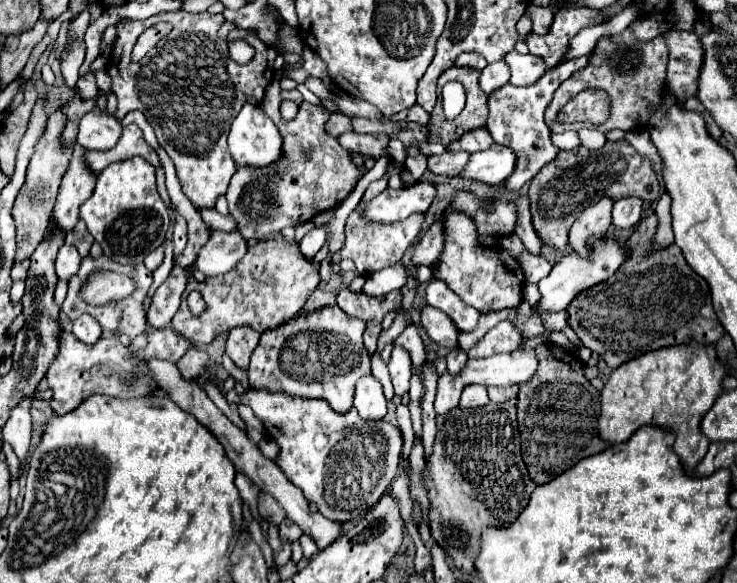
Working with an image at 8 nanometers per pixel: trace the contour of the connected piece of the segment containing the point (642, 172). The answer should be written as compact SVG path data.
M627 140L607 142L601 150L587 150L585 146L563 150L553 162L549 162L529 186L533 228L545 246L563 250L567 246L567 234L581 210L599 202L603 196L619 200L625 196L637 196L647 202L659 198L659 180L651 168L651 162L635 152Z

